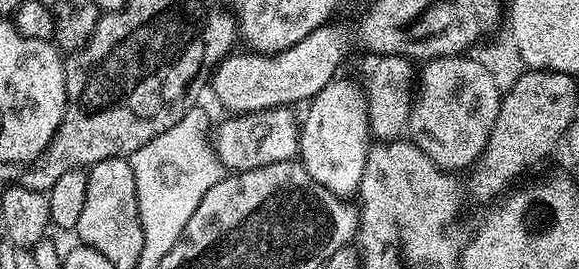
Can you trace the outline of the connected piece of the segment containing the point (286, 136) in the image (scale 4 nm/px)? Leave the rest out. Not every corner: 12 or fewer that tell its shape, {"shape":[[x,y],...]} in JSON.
{"shape":[[289,107],[226,116],[212,136],[241,172],[297,159]]}

